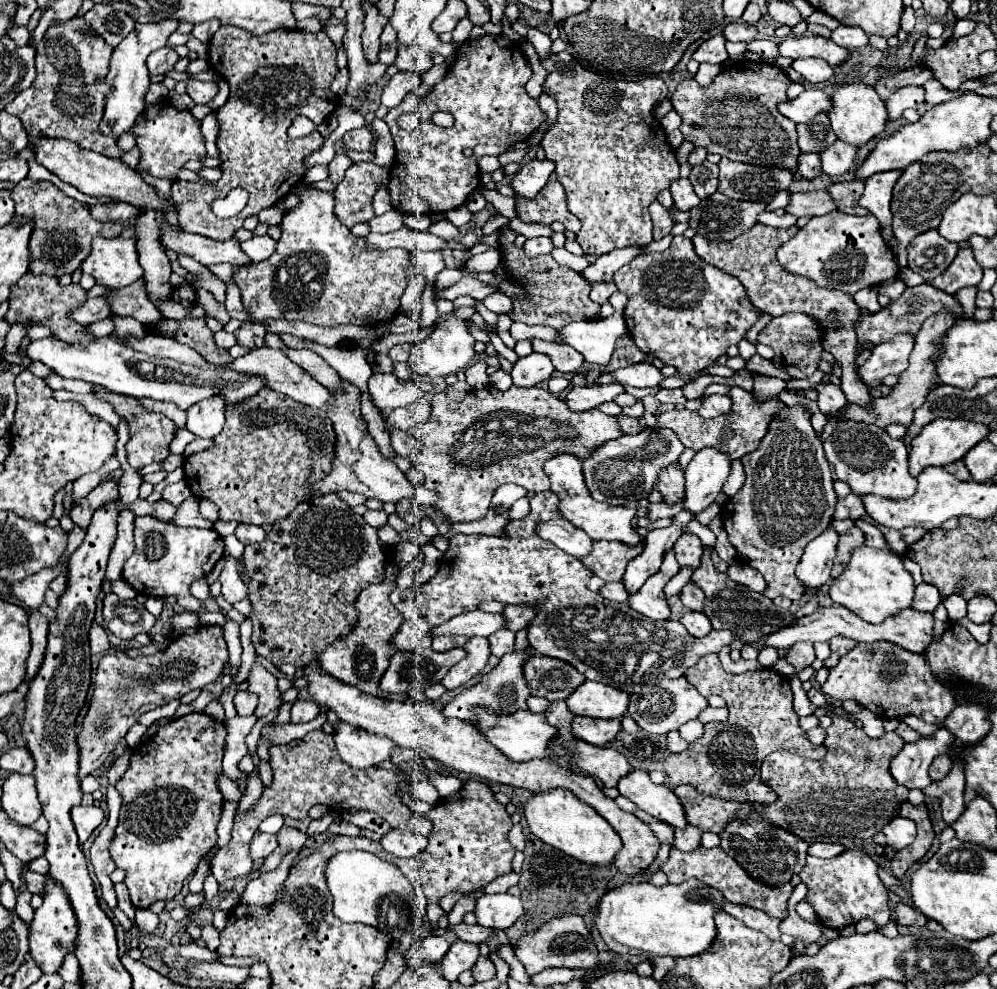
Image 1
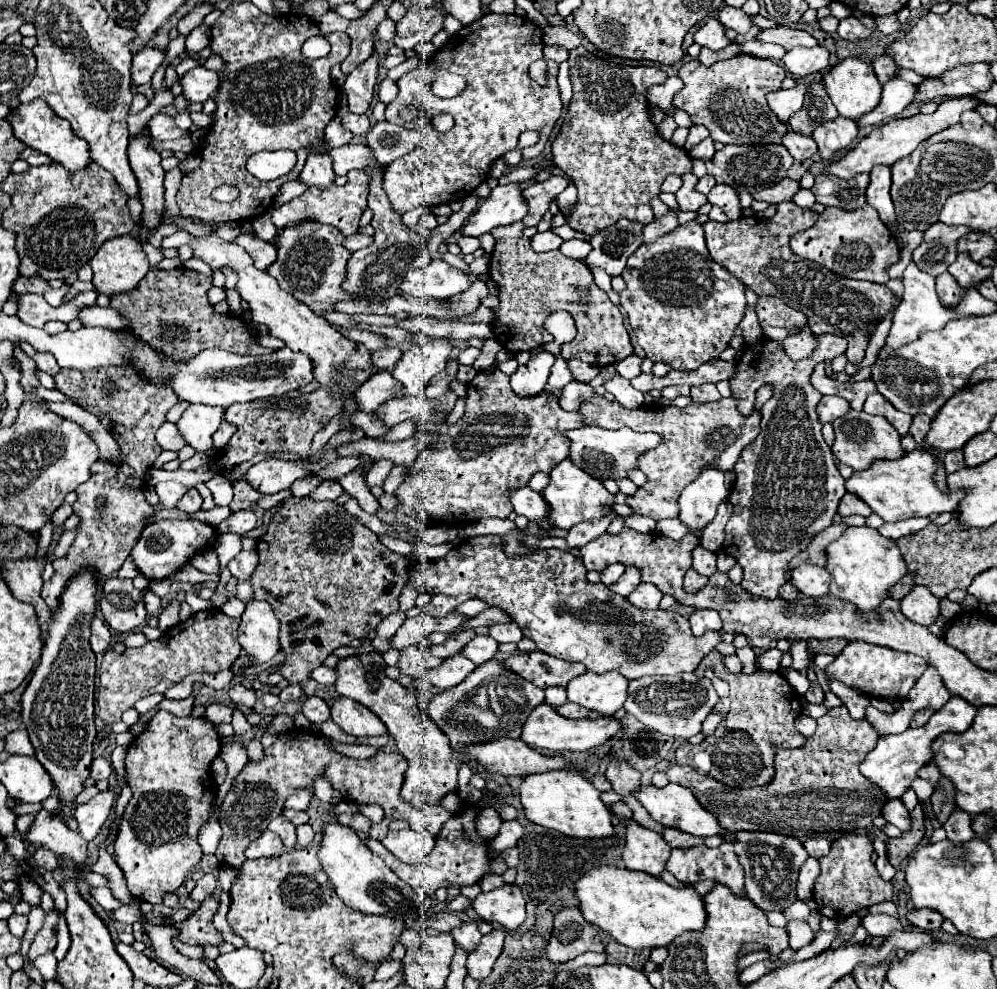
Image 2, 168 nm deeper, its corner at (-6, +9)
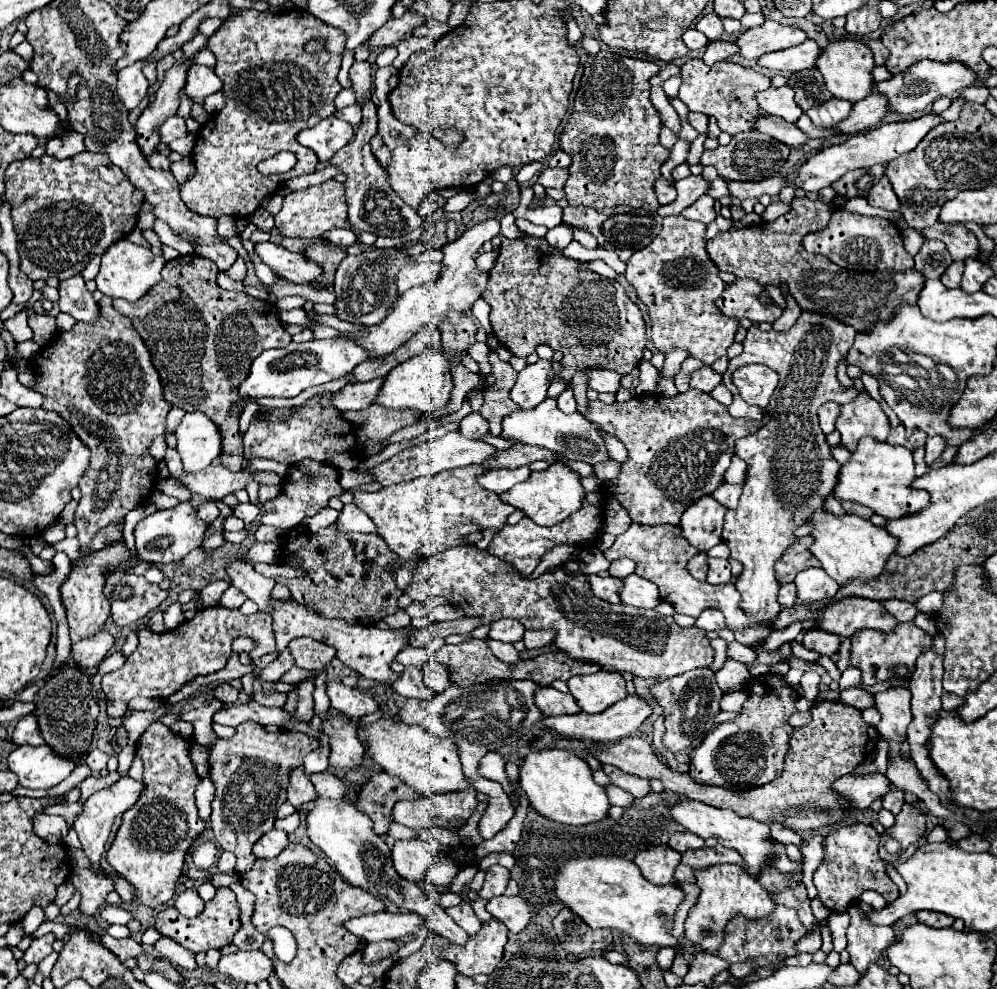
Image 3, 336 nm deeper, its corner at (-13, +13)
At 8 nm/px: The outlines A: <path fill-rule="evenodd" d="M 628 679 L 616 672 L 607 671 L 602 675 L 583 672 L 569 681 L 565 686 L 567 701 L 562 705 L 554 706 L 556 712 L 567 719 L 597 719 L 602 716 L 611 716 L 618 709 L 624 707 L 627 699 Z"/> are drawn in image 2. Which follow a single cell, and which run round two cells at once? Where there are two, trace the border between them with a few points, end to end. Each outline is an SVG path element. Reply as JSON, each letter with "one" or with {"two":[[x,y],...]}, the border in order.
{"A":{"two":[[567,701],[569,700],[590,710],[595,710],[601,716]]}}

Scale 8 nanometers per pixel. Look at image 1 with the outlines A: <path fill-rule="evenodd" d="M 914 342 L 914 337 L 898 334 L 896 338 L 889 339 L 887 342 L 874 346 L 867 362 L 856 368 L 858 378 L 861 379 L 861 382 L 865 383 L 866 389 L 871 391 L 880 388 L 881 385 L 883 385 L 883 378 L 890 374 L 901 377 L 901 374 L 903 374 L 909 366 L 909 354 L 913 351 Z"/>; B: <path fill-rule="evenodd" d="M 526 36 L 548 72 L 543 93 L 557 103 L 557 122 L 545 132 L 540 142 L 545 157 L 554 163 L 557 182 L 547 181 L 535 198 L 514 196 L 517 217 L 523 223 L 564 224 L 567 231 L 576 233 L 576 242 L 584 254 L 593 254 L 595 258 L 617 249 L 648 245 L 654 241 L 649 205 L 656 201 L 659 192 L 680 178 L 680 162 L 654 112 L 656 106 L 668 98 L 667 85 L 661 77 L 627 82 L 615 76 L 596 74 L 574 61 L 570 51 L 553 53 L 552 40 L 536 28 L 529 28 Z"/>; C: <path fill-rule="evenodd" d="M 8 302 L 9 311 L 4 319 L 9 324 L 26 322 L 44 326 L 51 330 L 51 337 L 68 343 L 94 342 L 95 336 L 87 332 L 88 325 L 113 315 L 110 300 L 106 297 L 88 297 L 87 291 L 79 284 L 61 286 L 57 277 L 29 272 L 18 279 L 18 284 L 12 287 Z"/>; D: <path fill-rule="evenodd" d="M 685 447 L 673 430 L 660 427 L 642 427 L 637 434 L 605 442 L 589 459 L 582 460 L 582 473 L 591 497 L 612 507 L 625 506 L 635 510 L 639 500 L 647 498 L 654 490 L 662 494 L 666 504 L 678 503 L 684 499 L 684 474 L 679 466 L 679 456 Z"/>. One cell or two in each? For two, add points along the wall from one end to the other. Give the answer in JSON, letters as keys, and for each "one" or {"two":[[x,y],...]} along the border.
{"A":"one","B":{"two":[[557,181],[564,190],[566,207],[580,221],[581,225],[576,233]]},"C":{"two":[[88,297],[80,306],[75,307],[69,313],[74,320],[87,325]]},"D":{"two":[[678,463],[668,465],[660,472],[654,484],[655,490]]}}

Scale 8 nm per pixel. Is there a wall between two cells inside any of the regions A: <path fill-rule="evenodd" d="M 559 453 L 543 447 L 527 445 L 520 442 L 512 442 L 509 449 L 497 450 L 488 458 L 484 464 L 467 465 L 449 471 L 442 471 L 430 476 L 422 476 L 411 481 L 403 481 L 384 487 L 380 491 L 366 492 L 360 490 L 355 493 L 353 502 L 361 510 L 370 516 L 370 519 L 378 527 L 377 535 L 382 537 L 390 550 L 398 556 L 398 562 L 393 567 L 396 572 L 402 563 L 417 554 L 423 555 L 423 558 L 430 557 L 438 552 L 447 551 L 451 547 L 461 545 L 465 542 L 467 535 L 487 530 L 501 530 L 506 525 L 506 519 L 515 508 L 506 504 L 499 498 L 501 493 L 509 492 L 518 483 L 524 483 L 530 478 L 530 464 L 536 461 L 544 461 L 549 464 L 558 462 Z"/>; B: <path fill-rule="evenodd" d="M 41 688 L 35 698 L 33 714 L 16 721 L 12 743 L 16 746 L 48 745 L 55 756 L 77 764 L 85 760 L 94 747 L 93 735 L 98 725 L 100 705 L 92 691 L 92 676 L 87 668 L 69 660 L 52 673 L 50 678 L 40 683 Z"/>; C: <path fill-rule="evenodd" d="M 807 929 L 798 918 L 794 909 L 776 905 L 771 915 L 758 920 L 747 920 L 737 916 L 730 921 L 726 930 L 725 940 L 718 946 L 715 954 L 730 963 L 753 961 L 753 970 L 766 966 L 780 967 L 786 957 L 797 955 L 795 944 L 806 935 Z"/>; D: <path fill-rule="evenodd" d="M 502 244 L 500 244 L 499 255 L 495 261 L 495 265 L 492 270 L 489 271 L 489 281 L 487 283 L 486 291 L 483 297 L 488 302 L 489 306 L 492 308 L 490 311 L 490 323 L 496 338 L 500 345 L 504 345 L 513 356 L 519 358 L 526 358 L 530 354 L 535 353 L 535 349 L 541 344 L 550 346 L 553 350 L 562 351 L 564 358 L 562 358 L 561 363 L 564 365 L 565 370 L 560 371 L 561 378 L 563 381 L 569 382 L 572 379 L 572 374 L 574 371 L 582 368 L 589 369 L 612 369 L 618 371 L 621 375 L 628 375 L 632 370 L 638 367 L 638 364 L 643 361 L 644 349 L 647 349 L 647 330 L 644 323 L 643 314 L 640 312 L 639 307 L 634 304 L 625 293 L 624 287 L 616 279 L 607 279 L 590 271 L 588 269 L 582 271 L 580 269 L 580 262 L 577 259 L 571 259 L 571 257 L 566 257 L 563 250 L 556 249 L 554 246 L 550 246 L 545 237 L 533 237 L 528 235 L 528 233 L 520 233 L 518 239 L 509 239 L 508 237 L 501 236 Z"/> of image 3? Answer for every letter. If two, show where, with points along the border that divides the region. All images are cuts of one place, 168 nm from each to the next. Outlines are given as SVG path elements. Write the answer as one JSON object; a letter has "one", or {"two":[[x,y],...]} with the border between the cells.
{"A":{"two":[[528,466],[487,470],[478,482],[498,496]]},"B":{"two":[[33,714],[38,732],[45,743]]},"C":"one","D":"one"}

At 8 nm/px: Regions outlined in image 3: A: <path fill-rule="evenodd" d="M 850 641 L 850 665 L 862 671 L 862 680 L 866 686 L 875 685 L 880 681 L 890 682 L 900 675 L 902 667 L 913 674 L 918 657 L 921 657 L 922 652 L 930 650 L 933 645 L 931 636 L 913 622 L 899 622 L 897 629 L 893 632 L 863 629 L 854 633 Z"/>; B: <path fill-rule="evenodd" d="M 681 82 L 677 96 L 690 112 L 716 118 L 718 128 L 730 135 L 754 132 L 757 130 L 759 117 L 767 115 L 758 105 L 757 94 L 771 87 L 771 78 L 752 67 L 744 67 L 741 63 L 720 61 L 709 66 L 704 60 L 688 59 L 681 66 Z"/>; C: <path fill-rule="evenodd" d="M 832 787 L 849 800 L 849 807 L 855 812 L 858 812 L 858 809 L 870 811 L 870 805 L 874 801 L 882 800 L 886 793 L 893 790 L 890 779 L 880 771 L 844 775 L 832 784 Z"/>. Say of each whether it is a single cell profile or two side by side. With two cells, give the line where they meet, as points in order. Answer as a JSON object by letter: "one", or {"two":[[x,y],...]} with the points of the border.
{"A":"one","B":"one","C":"one"}

